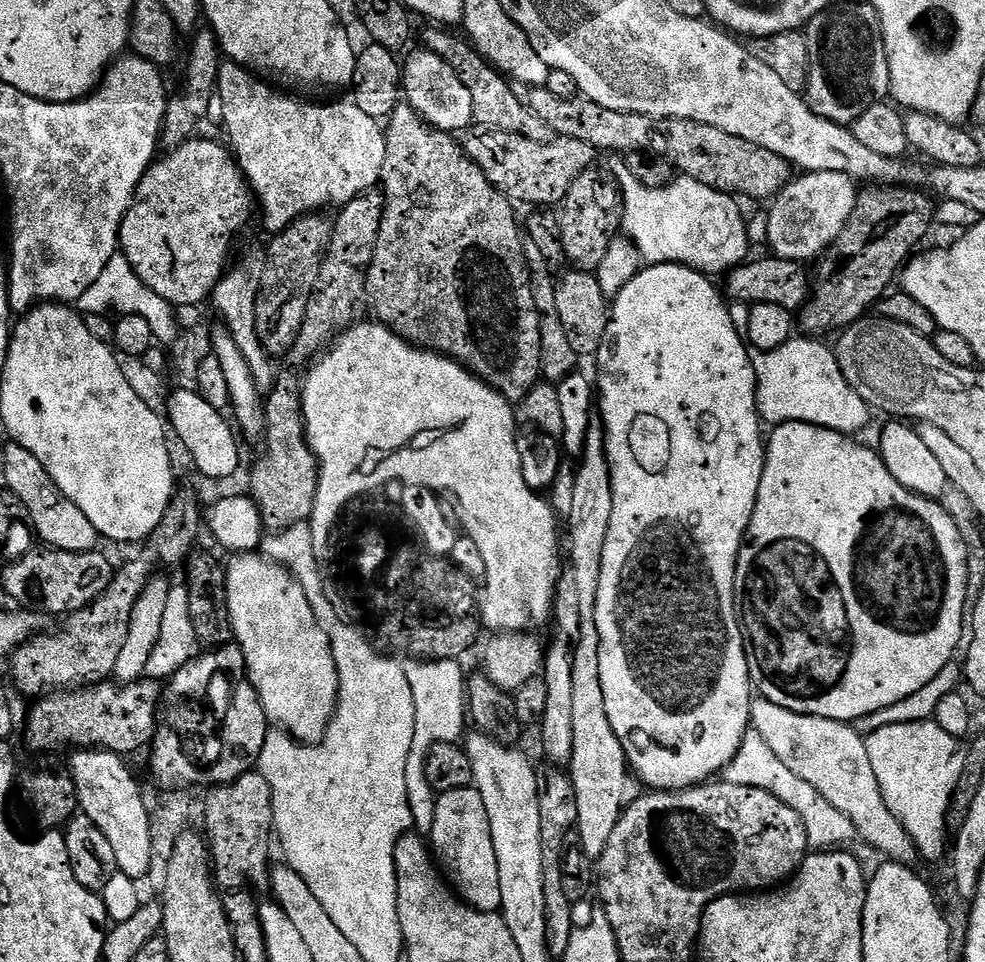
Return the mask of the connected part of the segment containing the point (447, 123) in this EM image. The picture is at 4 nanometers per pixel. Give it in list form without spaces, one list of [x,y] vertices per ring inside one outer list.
[[[419,51],[413,54],[412,60],[405,59],[402,64],[403,99],[430,126],[443,132],[463,133],[473,123],[474,102],[470,102],[470,90],[462,86],[462,78],[454,74],[450,62],[438,58],[433,52]]]

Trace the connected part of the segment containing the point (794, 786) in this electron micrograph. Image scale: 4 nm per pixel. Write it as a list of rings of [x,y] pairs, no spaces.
[[[749,730],[744,735],[738,754],[729,762],[722,776],[727,783],[754,786],[786,802],[786,806],[790,806],[790,810],[794,810],[794,814],[802,818],[802,826],[806,826],[809,849],[840,850],[848,846],[851,840],[857,839],[854,822],[850,822],[850,818],[846,818],[846,814],[842,814],[842,810],[835,808],[821,792],[814,790],[810,782],[798,778],[798,774],[794,774],[794,770],[790,770],[790,766],[786,766],[786,762],[782,762],[782,758],[778,758],[778,754],[770,750],[770,746],[766,746],[762,734],[758,734],[755,730]]]

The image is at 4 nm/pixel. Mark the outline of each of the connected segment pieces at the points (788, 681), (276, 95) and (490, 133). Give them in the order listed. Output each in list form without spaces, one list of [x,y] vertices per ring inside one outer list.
[[[790,422],[789,424],[778,424],[771,429],[772,437],[769,435],[766,440],[766,451],[764,454],[764,469],[762,470],[762,482],[758,482],[758,502],[754,506],[754,514],[750,518],[750,526],[744,535],[744,545],[740,548],[738,562],[736,563],[736,606],[740,617],[740,629],[744,635],[744,653],[748,659],[748,673],[752,679],[752,687],[763,699],[774,702],[786,710],[794,710],[798,714],[807,716],[821,716],[831,720],[842,720],[845,722],[855,722],[863,716],[874,714],[883,708],[894,706],[894,702],[902,702],[902,698],[910,698],[910,694],[922,690],[926,682],[930,682],[946,667],[953,663],[956,647],[961,644],[966,636],[966,615],[963,607],[966,603],[967,588],[967,548],[963,542],[965,533],[956,525],[956,520],[940,505],[941,501],[936,498],[920,496],[916,492],[906,490],[886,470],[884,459],[880,457],[879,451],[875,447],[867,448],[864,444],[855,444],[851,435],[843,432],[835,432],[829,428],[819,428],[813,424],[803,424],[802,422]]]
[[[231,62],[221,63],[216,87],[220,112],[224,115],[224,128],[228,131],[227,143],[236,157],[236,163],[244,171],[244,179],[258,201],[259,211],[260,208],[264,211],[264,224],[269,233],[283,232],[298,218],[328,210],[324,208],[331,204],[348,204],[381,183],[388,138],[381,121],[358,110],[355,102],[307,104],[304,101],[307,99],[285,94],[241,64]]]
[[[479,126],[473,127],[463,137],[462,143],[464,153],[476,163],[478,170],[482,170],[482,174],[486,174],[492,185],[517,205],[563,205],[572,183],[586,169],[593,167],[597,163],[596,156],[598,157],[597,149],[586,142],[578,142],[578,138],[556,136],[546,144],[539,144],[522,134]]]

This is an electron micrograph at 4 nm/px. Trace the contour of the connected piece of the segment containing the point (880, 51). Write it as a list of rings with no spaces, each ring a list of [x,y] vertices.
[[[875,3],[839,4],[818,13],[806,26],[812,63],[806,99],[814,114],[851,126],[870,106],[889,99],[890,62]]]

